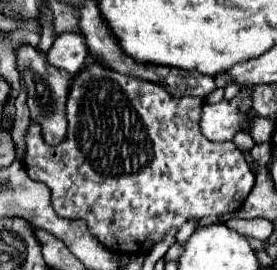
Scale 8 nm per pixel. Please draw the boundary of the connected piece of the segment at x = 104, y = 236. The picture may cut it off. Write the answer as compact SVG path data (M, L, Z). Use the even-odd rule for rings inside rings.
M89 64L77 72L77 76L73 78L73 88L69 88L69 100L65 104L65 118L69 124L69 132L61 144L55 144L55 146L45 144L45 140L41 140L41 128L37 128L37 124L33 124L33 120L29 122L29 128L25 134L25 156L23 156L25 172L29 174L29 178L49 186L51 204L53 204L53 210L57 212L57 216L69 218L69 220L79 220L79 218L85 220L91 234L101 244L105 244L109 250L113 250L117 254L145 254L157 242L161 242L171 228L181 228L189 220L199 220L205 216L223 216L223 214L235 212L245 202L247 194L251 192L251 188L255 184L255 176L249 170L249 164L247 164L243 152L239 152L233 146L233 142L217 144L217 142L209 142L205 136L201 136L201 128L199 128L201 108L203 108L203 100L197 100L197 96L175 98L175 96L169 96L169 92L165 92L165 88L157 88L157 84L149 84L149 80L121 76L121 72L113 72L111 68L107 68L103 64Z

